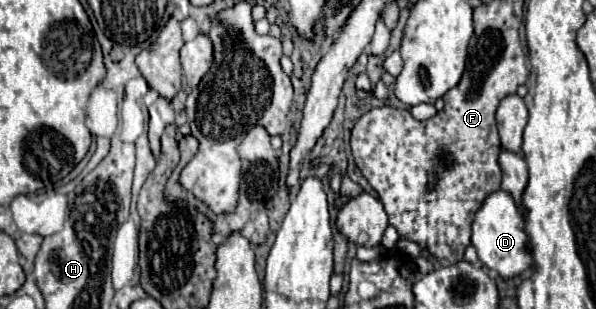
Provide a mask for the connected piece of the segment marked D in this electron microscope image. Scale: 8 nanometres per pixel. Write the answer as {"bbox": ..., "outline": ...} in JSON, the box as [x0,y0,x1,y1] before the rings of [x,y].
{"bbox":[472,191,534,281],"outline":[[[506,191],[490,193],[482,203],[472,225],[472,245],[476,247],[480,261],[488,269],[496,271],[504,281],[514,279],[526,269],[534,267],[532,253],[528,249],[528,235],[524,231],[524,217],[522,213],[518,213],[512,195],[508,195]]]}

